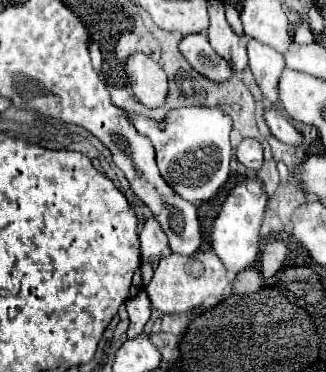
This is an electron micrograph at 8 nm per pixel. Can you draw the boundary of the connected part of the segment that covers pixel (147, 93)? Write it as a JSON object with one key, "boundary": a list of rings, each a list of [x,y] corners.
{"boundary":[[[131,54],[125,62],[125,74],[135,98],[147,108],[157,108],[167,96],[167,74],[145,54]]]}

